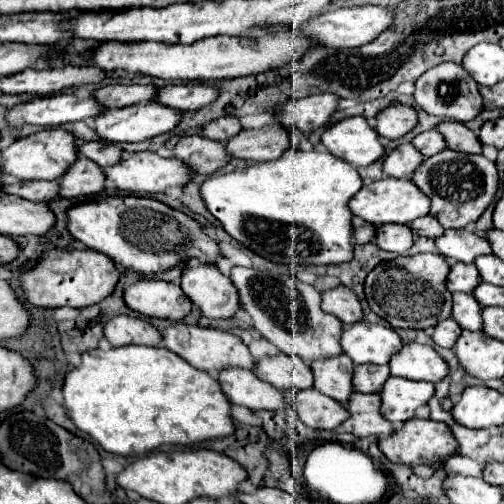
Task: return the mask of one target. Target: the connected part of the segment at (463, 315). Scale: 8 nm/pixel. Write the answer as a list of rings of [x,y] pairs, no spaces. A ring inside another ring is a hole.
[[[463,292],[453,294],[453,318],[463,330],[471,330],[471,332],[483,330],[481,312],[483,306],[475,300],[473,294],[463,294]]]

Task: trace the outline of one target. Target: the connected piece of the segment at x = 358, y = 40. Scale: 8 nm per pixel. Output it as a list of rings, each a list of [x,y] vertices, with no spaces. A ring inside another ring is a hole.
[[[359,6],[359,8],[333,8],[313,20],[309,20],[301,30],[307,34],[315,44],[327,48],[357,48],[363,46],[375,36],[383,34],[395,22],[395,12],[385,6]]]

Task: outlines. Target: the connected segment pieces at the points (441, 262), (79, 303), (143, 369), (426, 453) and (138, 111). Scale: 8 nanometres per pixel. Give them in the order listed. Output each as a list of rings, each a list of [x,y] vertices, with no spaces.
[[[441,254],[395,256],[379,262],[365,278],[365,298],[371,310],[385,318],[393,328],[425,330],[451,316],[451,292],[447,290],[449,264]]]
[[[49,250],[43,254],[43,260],[37,264],[37,268],[21,276],[21,290],[27,302],[33,306],[85,308],[107,298],[115,290],[119,276],[121,268],[109,256],[97,250]]]
[[[121,346],[121,348],[111,348],[111,350],[91,350],[83,354],[83,362],[79,368],[71,370],[65,378],[63,384],[63,396],[65,396],[65,408],[69,418],[75,422],[75,426],[83,432],[87,432],[95,442],[101,444],[103,450],[111,452],[111,454],[121,454],[121,456],[143,456],[149,454],[151,450],[157,450],[161,446],[191,446],[191,444],[199,444],[199,442],[207,442],[207,440],[217,440],[217,438],[227,438],[235,432],[233,426],[233,418],[231,418],[231,402],[227,402],[227,396],[221,390],[219,380],[215,380],[213,376],[209,376],[203,370],[193,368],[189,362],[185,362],[181,356],[177,356],[175,352],[163,348],[163,346]]]
[[[411,418],[403,424],[401,430],[393,432],[393,436],[379,440],[379,448],[381,452],[395,464],[407,464],[407,466],[417,466],[417,464],[427,464],[427,466],[437,466],[439,462],[443,462],[445,458],[457,454],[457,440],[451,434],[451,428],[443,422],[435,422],[435,420],[419,420],[419,418]]]
[[[159,102],[133,104],[105,110],[101,116],[97,116],[95,130],[107,142],[143,142],[171,132],[181,122],[181,118],[181,110],[163,106]]]

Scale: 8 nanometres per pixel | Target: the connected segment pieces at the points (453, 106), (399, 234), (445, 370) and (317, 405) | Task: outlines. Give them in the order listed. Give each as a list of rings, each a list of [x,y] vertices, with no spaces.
[[[445,62],[439,64],[431,70],[427,70],[423,76],[419,76],[419,80],[415,82],[415,100],[417,104],[433,116],[441,116],[447,120],[457,120],[457,122],[469,122],[475,116],[481,114],[483,110],[483,96],[479,92],[479,84],[475,84],[473,80],[473,94],[471,94],[471,74],[455,62]]]
[[[383,224],[377,228],[377,240],[375,244],[381,250],[387,252],[395,252],[395,254],[405,254],[415,242],[413,232],[409,230],[409,226],[403,224]]]
[[[417,342],[405,344],[401,352],[397,352],[391,362],[391,374],[403,376],[409,380],[425,380],[439,382],[449,374],[449,364],[431,348]]]
[[[315,388],[303,392],[285,392],[285,396],[297,410],[299,418],[311,428],[337,430],[349,418],[349,412],[343,404]]]

